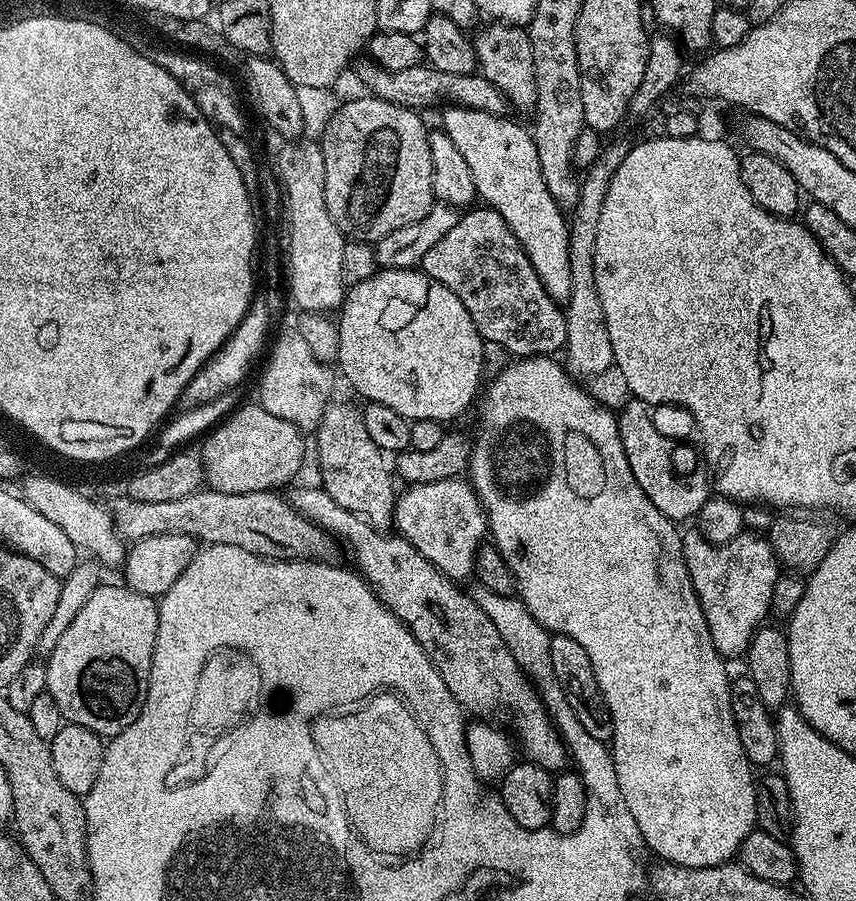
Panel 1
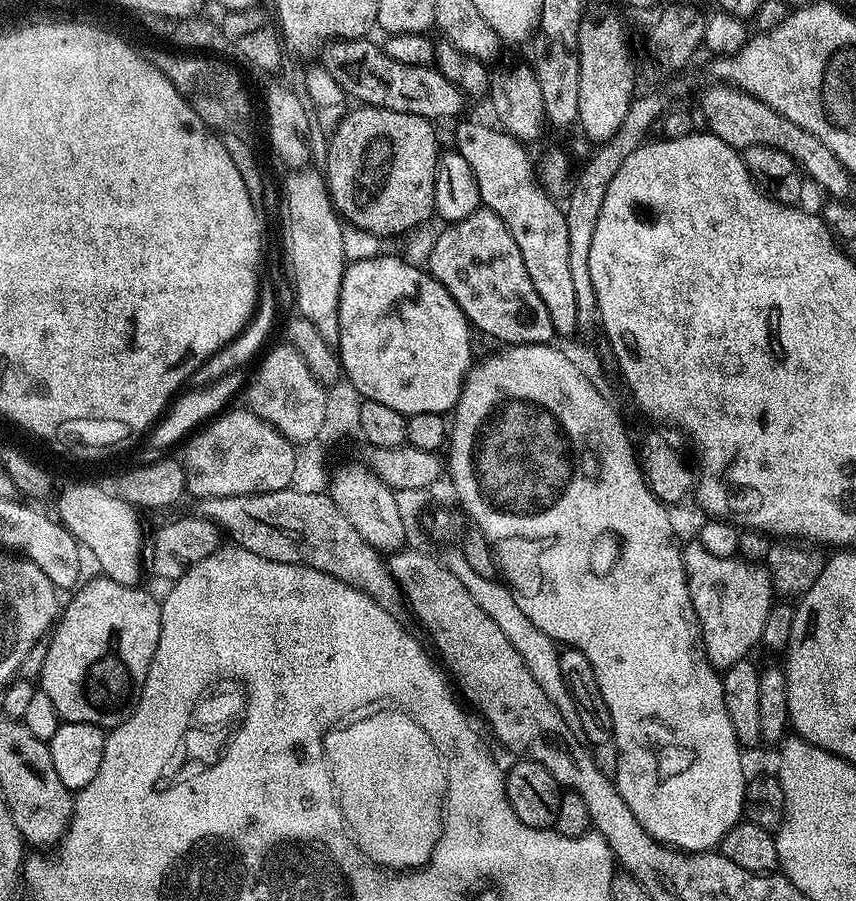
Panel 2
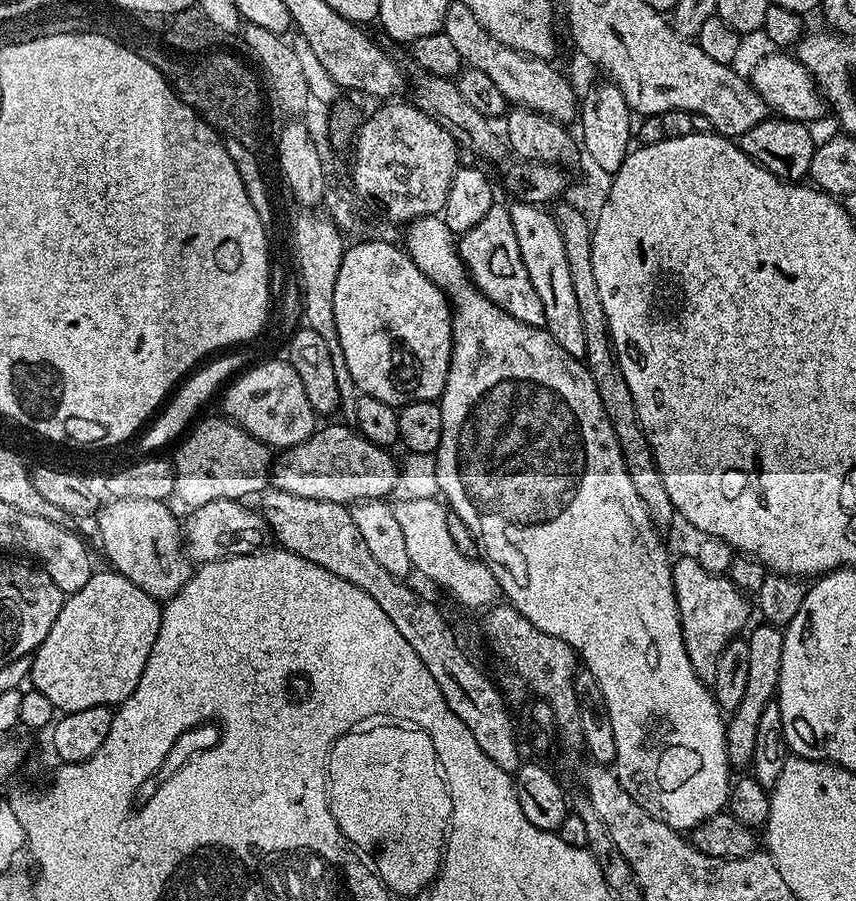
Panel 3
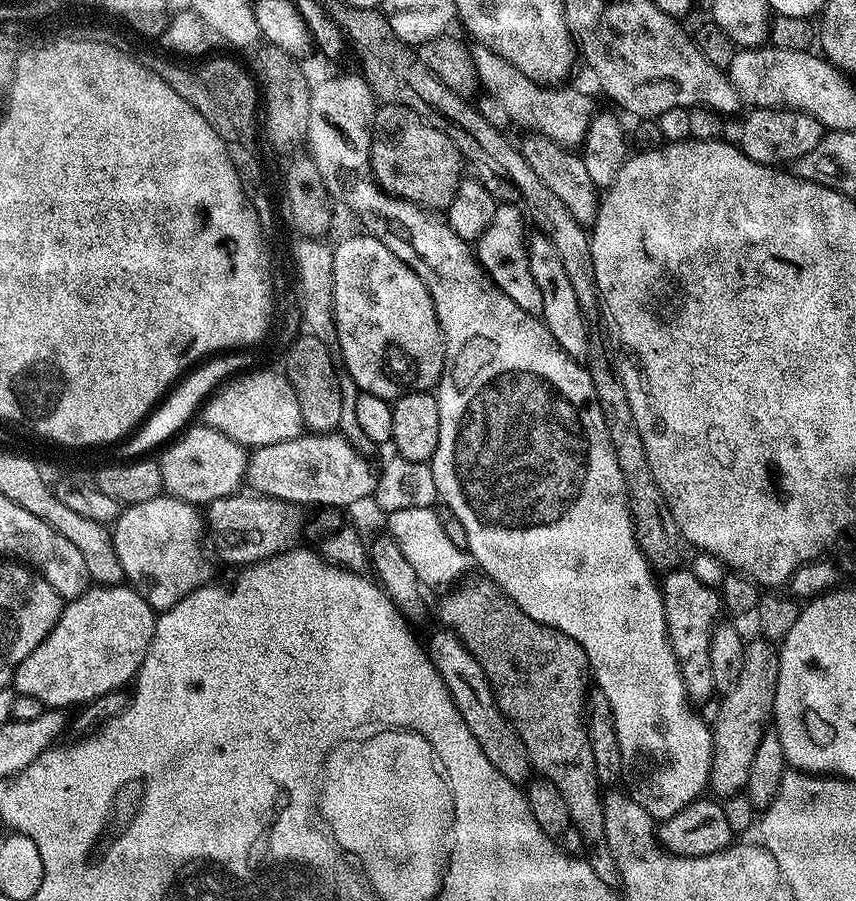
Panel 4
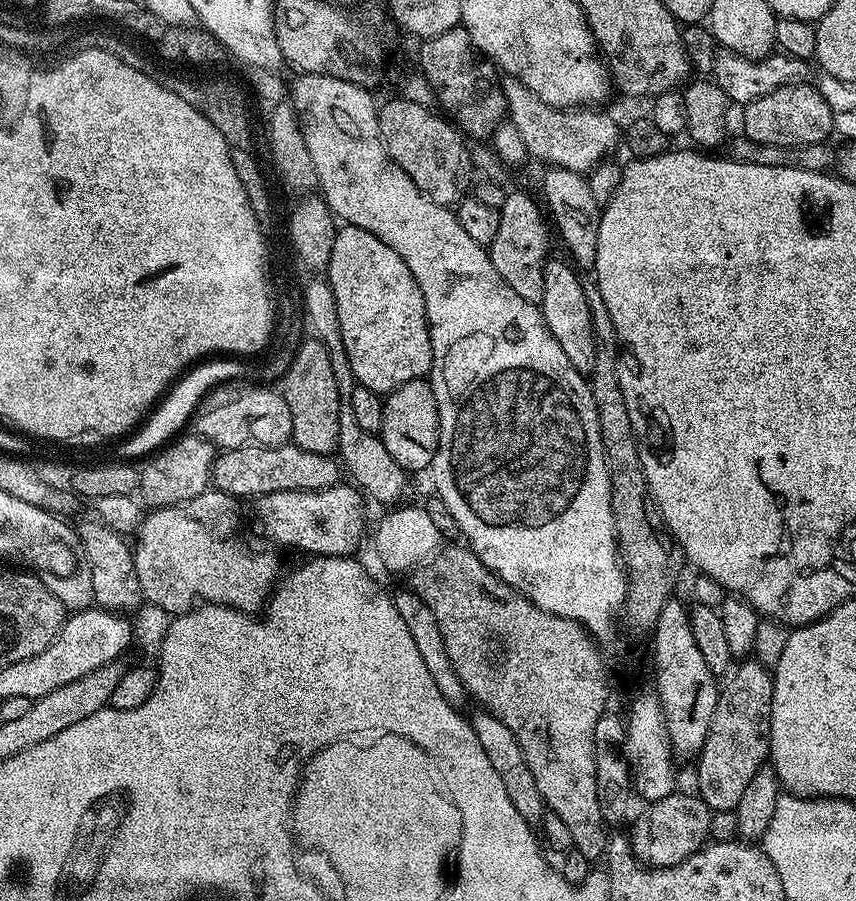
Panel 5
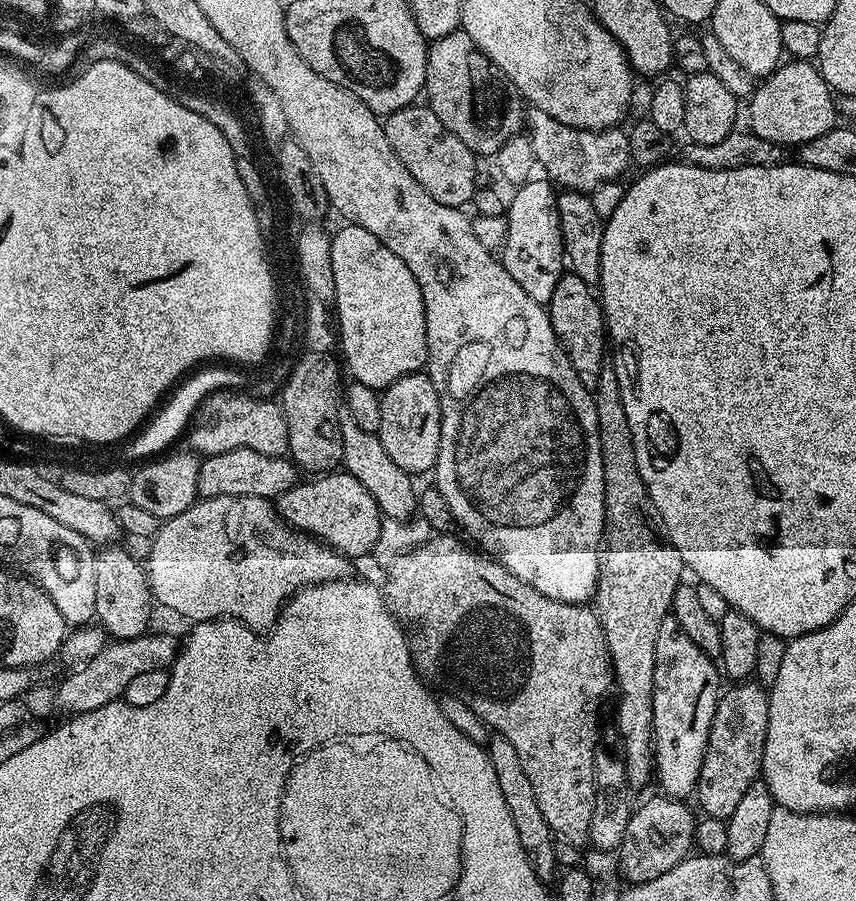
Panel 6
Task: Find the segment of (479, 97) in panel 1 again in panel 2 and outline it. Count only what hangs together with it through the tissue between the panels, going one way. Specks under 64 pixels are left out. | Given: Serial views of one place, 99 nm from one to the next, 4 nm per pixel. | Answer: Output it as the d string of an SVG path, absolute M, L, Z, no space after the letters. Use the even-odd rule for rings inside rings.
M361 38L357 41L337 41L324 52L323 66L340 84L345 95L358 99L359 103L369 107L398 110L406 114L421 116L433 122L448 120L456 116L466 105L463 92L447 80L439 68L426 64L403 64L394 62L383 47L371 40Z

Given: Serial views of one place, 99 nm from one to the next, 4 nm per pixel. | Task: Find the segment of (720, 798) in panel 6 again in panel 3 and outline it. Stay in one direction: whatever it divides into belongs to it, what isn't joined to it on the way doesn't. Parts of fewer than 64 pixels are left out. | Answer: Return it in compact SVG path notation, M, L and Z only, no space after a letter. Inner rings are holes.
M770 623L758 624L757 628L753 627L746 636L750 646L750 674L746 677L746 694L742 694L742 702L727 717L724 729L728 743L728 763L733 769L747 769L751 765L754 738L758 738L758 717L762 715L762 710L766 710L768 704L773 703L780 686L783 631Z

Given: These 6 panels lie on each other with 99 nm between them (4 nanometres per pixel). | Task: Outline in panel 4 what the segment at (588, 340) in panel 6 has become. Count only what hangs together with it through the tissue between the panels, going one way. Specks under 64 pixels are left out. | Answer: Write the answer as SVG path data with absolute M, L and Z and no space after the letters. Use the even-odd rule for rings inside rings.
M536 234L529 239L528 265L530 274L534 274L534 282L538 282L538 290L542 290L542 319L550 334L554 334L554 342L558 342L558 346L562 346L562 350L566 350L570 358L587 361L590 350L588 323L584 321L578 298L574 294L574 285L566 275L566 269L562 267L562 258L550 238Z

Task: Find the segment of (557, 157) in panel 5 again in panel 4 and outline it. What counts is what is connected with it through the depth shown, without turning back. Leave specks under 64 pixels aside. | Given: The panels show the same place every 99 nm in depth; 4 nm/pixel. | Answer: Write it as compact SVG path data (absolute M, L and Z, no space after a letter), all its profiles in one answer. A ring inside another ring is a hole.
M476 44L472 48L472 61L476 67L479 87L487 95L502 102L506 114L510 114L517 129L528 128L524 130L550 138L564 148L576 150L583 145L594 115L592 100L586 93L579 92L576 88L568 88L569 86L535 84L530 78L526 78L526 74L522 74L522 70L518 70L518 66L510 66L506 58L494 54L494 50L481 44Z

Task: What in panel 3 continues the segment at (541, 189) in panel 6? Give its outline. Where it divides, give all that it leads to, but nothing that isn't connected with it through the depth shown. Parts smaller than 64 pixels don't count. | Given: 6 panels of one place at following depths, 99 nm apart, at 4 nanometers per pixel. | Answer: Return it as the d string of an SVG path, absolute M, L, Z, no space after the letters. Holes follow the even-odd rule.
M493 202L486 218L459 237L458 251L464 267L489 300L506 310L506 314L518 318L518 322L526 322L526 326L544 327L546 310L542 310L542 298L538 298L538 290L534 290L526 266L522 266L522 254L518 250L518 238L514 234L514 222L510 222L507 203Z

